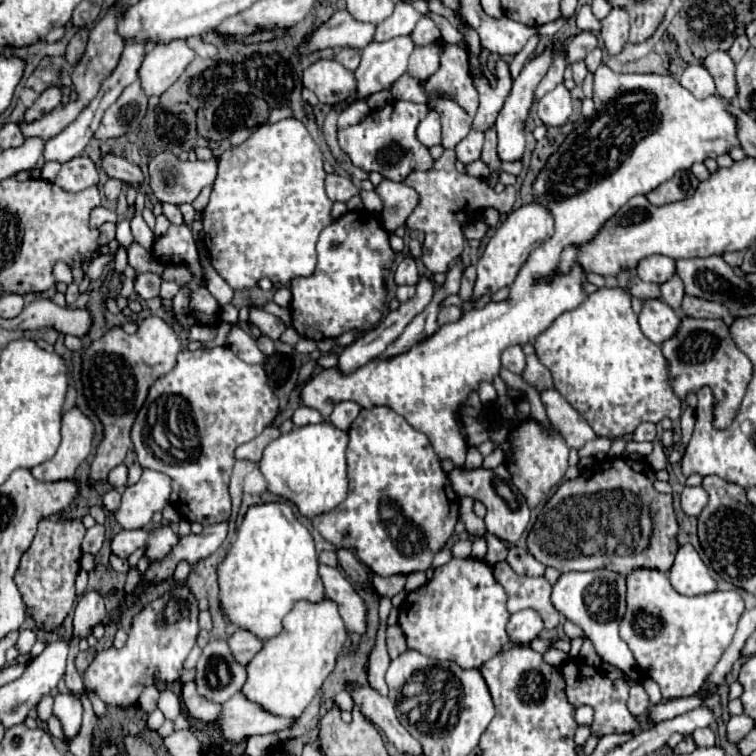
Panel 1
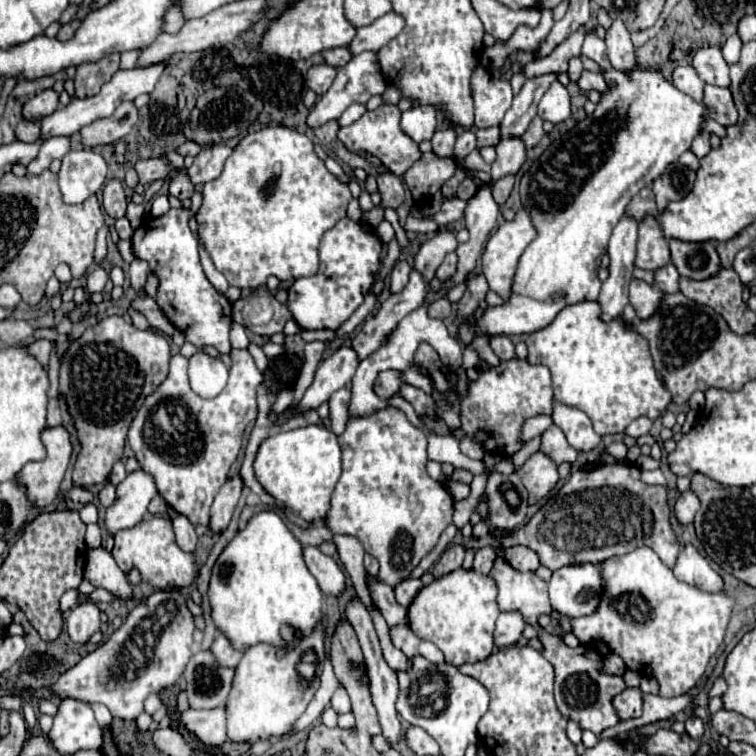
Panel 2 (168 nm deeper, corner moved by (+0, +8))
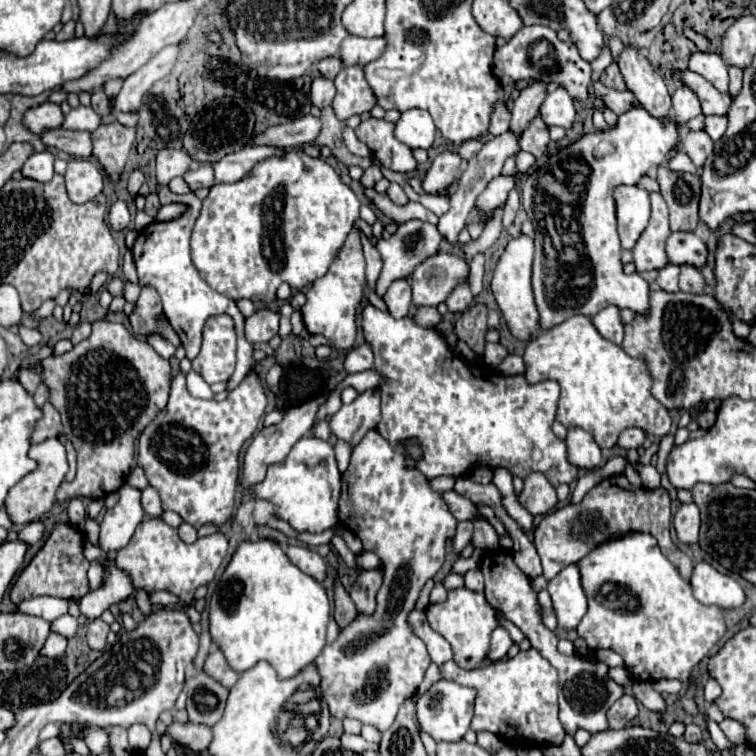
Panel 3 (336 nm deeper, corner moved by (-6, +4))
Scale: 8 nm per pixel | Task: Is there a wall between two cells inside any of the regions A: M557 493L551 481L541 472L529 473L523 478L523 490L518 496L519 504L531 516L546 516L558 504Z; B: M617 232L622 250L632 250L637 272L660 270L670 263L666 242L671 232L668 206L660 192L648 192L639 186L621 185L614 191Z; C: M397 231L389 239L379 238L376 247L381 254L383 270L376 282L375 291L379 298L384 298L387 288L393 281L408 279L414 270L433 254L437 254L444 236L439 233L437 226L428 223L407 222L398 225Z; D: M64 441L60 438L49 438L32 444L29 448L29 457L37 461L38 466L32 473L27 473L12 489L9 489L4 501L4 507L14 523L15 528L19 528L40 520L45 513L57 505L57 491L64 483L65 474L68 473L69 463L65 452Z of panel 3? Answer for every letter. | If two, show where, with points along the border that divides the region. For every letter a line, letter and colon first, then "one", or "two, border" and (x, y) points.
A: one
B: two, border (650, 192), (649, 218), (646, 227), (636, 240), (632, 250)
C: one
D: one

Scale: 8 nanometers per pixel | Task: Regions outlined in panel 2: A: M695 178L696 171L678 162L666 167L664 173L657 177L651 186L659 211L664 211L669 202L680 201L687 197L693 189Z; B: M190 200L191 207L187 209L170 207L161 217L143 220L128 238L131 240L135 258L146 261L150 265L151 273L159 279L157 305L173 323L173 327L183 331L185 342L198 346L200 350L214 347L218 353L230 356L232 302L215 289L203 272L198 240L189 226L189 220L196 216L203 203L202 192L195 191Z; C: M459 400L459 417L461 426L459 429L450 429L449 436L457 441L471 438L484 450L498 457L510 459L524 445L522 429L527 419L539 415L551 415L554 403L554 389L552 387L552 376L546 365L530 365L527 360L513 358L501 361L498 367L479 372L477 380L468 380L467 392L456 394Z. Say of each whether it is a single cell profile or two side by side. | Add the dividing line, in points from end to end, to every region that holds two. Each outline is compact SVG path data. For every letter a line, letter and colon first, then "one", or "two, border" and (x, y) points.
A: one
B: one
C: one

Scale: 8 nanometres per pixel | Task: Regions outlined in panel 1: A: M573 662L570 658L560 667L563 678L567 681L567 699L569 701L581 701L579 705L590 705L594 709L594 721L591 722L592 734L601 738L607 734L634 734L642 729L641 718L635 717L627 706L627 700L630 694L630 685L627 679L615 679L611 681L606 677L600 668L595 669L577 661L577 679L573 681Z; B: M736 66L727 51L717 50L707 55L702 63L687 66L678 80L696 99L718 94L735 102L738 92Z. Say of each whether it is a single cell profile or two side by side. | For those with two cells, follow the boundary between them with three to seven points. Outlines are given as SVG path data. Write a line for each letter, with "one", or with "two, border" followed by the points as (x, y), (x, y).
A: one
B: two, border (702, 63), (712, 76), (716, 93)

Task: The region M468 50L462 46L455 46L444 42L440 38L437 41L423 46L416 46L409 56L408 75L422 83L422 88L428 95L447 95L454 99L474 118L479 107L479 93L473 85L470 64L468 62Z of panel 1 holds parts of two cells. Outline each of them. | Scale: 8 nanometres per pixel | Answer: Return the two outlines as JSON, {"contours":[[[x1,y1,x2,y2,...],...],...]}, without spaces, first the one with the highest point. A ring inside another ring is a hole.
{"contours":[[[444,39,423,46,416,46,409,56,408,75,423,82,429,80,439,70,441,55,445,50]],[[444,42,445,50,441,55,439,70,429,80,423,82,422,88,428,95,447,95,454,99,474,118,479,107,479,93,473,85,468,50]]]}

